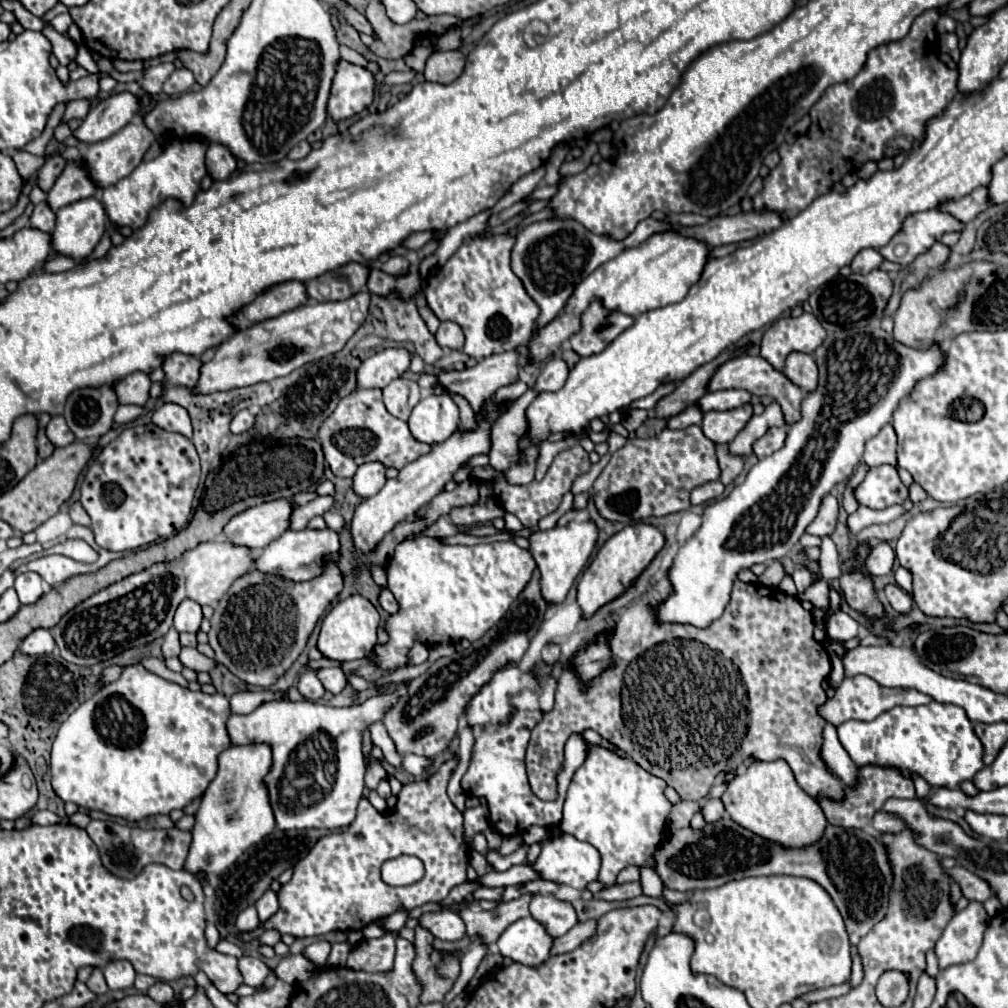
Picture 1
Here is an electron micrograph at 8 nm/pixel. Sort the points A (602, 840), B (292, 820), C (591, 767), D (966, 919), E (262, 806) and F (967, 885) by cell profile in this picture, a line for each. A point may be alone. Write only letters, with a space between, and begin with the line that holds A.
A C
B
D
E
F

